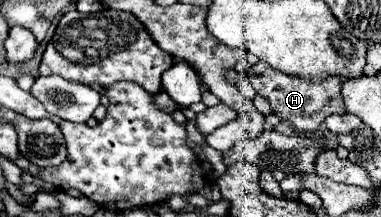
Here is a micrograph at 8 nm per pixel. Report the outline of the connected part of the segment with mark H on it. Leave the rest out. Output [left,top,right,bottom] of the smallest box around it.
[248,62,344,132]

